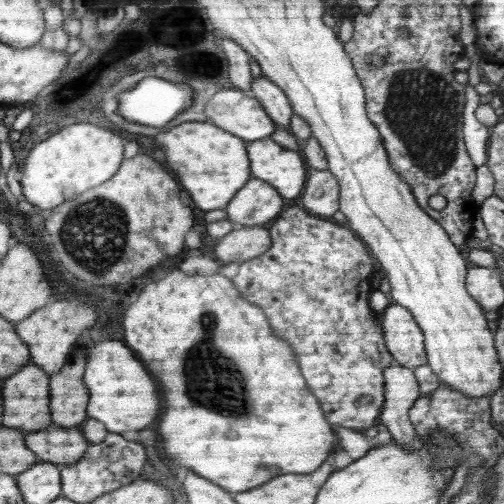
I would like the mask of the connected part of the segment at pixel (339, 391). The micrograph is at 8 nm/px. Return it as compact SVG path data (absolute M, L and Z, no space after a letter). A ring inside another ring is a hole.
M290 206L268 226L271 248L257 258L240 263L233 283L240 295L262 307L272 331L292 345L306 386L316 396L326 420L333 426L360 432L374 426L384 406L384 370L395 364L384 343L380 314L370 309L368 298L378 270L367 245L345 224L321 219L305 208Z

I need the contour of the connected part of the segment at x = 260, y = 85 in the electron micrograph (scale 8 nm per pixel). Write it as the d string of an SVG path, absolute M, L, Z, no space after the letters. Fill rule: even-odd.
M263 74L250 81L250 95L260 101L264 111L272 118L279 130L287 130L292 106L286 93Z

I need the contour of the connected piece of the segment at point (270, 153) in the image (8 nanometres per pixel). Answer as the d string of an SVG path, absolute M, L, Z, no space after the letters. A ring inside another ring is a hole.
M269 137L247 144L251 177L264 180L282 198L296 198L306 185L306 163L300 151L285 149Z

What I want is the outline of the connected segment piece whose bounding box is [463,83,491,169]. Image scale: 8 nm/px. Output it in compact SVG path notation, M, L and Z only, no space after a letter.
M465 83L464 86L466 111L463 114L463 140L473 166L478 169L485 166L491 132L489 128L475 118L475 109L480 105L481 95L469 83Z

